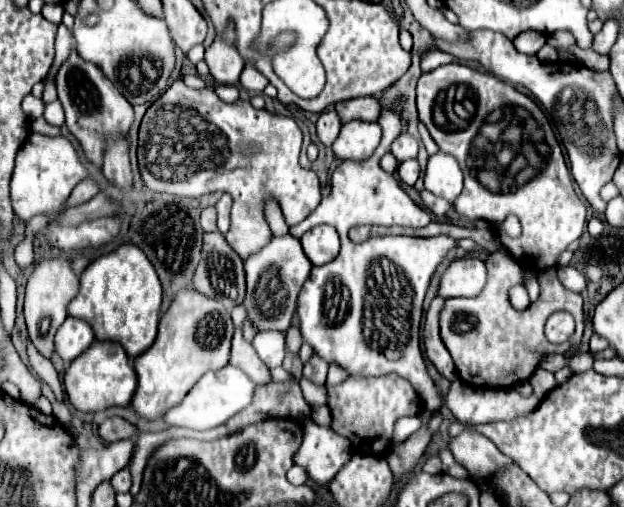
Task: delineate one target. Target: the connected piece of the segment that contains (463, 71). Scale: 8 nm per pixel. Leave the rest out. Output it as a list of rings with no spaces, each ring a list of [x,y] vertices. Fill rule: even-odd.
[[[462,63],[440,65],[438,69],[422,75],[416,91],[418,91],[420,121],[428,127],[440,151],[452,155],[464,173],[464,191],[454,201],[456,211],[470,221],[484,219],[494,225],[502,223],[508,215],[514,213],[522,223],[522,235],[518,239],[500,235],[500,243],[524,267],[538,267],[540,259],[542,259],[542,269],[556,265],[558,255],[572,241],[580,239],[586,225],[586,205],[580,201],[580,197],[572,187],[572,175],[564,159],[562,147],[544,111],[534,103],[534,99],[516,91],[510,83],[500,81],[492,73],[470,69]],[[502,107],[514,113],[514,121],[526,121],[526,129],[506,129],[508,125],[504,121],[504,113],[496,111]]]

